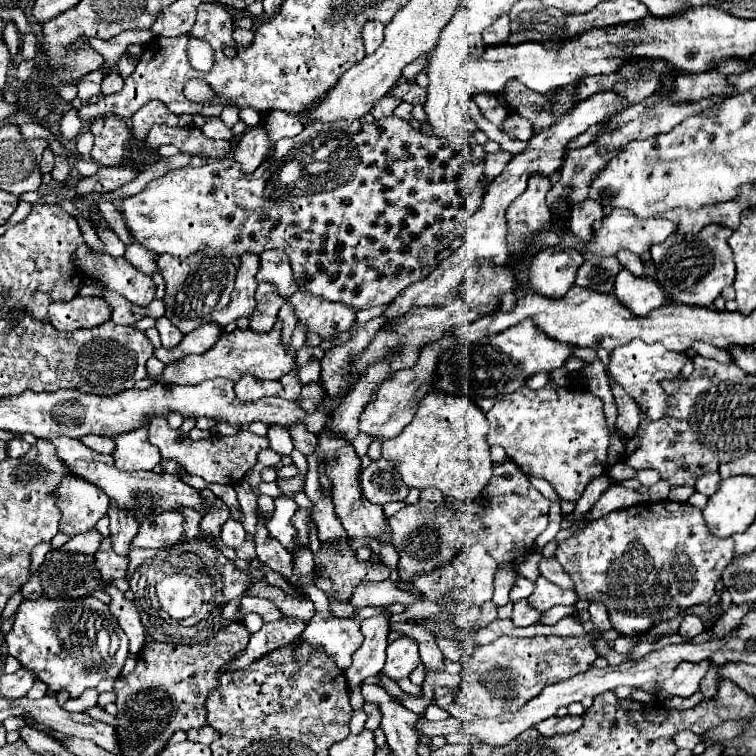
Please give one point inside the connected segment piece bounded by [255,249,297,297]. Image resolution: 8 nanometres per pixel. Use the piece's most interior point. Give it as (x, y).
(274, 266)

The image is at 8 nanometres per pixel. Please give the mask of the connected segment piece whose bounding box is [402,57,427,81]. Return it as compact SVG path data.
M420 57L419 59L416 59L413 63L407 65L407 67L403 69L402 75L408 81L413 81L416 75L424 69L426 62L426 57Z

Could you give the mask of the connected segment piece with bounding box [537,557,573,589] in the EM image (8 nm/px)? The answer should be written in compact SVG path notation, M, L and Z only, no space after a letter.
M543 557L537 567L539 567L539 573L545 575L551 583L557 583L559 587L569 587L569 589L573 589L573 583L571 583L569 575L563 571L561 563L559 563L555 557Z

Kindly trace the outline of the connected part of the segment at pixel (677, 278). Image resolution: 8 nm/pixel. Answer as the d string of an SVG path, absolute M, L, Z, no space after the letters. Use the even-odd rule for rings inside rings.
M707 225L697 235L669 235L663 243L651 249L651 257L657 267L657 281L663 291L681 305L711 307L725 287L735 281L735 263L727 237L733 231L723 225Z

